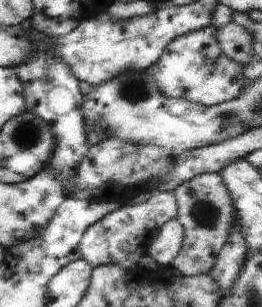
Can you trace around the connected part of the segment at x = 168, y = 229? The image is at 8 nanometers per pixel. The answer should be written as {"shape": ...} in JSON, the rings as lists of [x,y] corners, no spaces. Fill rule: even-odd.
{"shape":[[[177,219],[170,220],[150,240],[147,254],[158,262],[161,269],[167,268],[181,250],[183,239],[183,225]]]}

